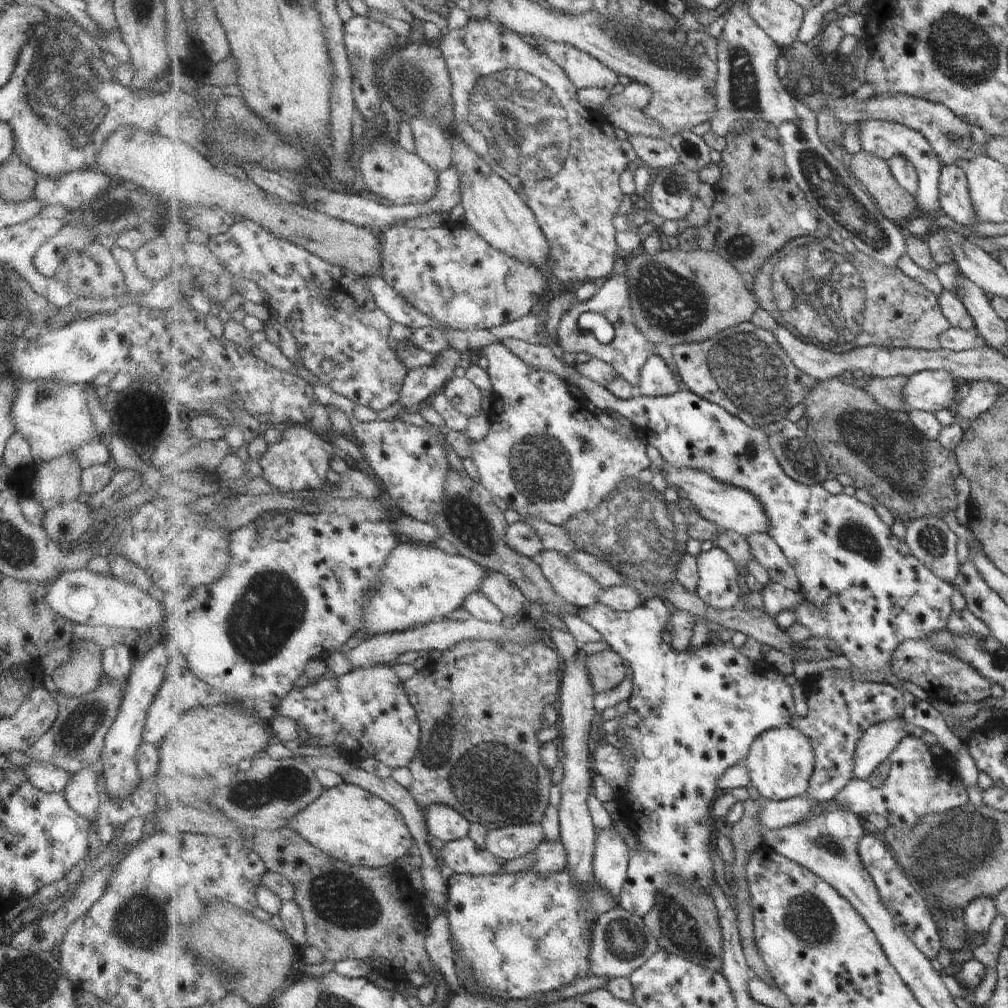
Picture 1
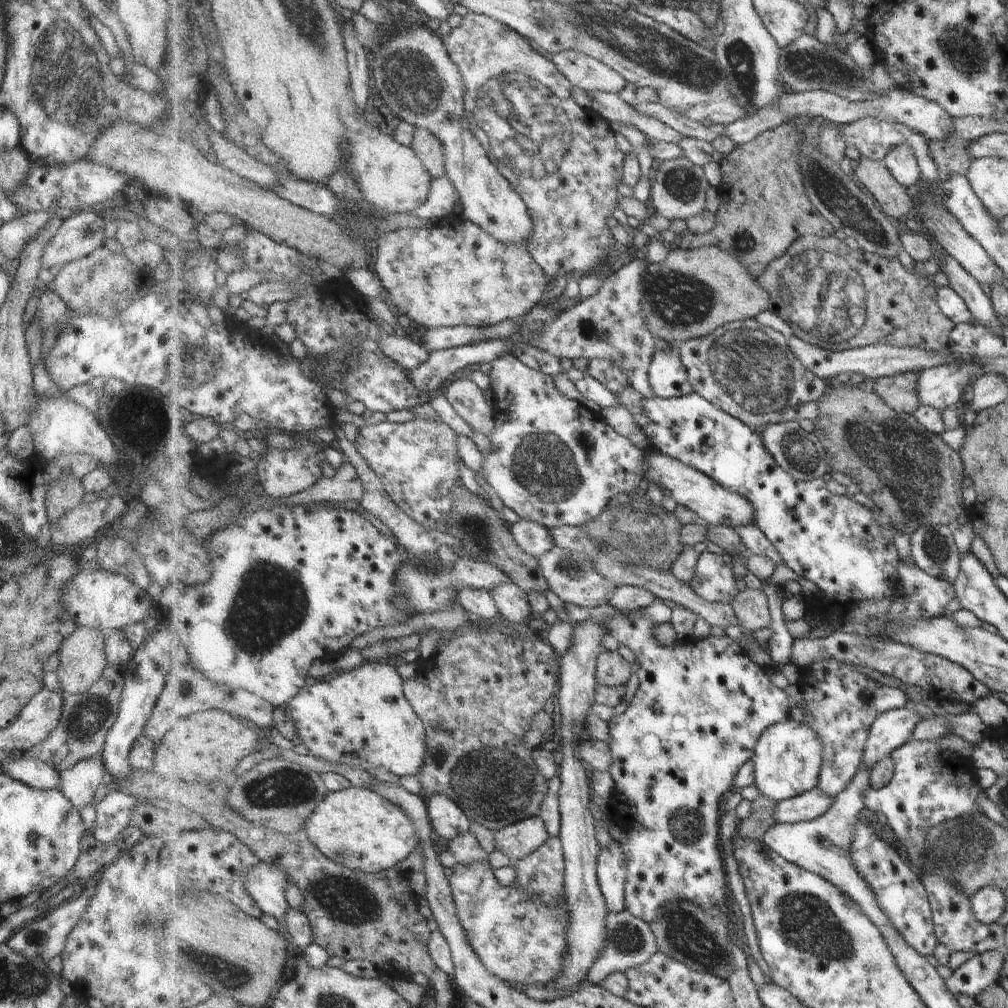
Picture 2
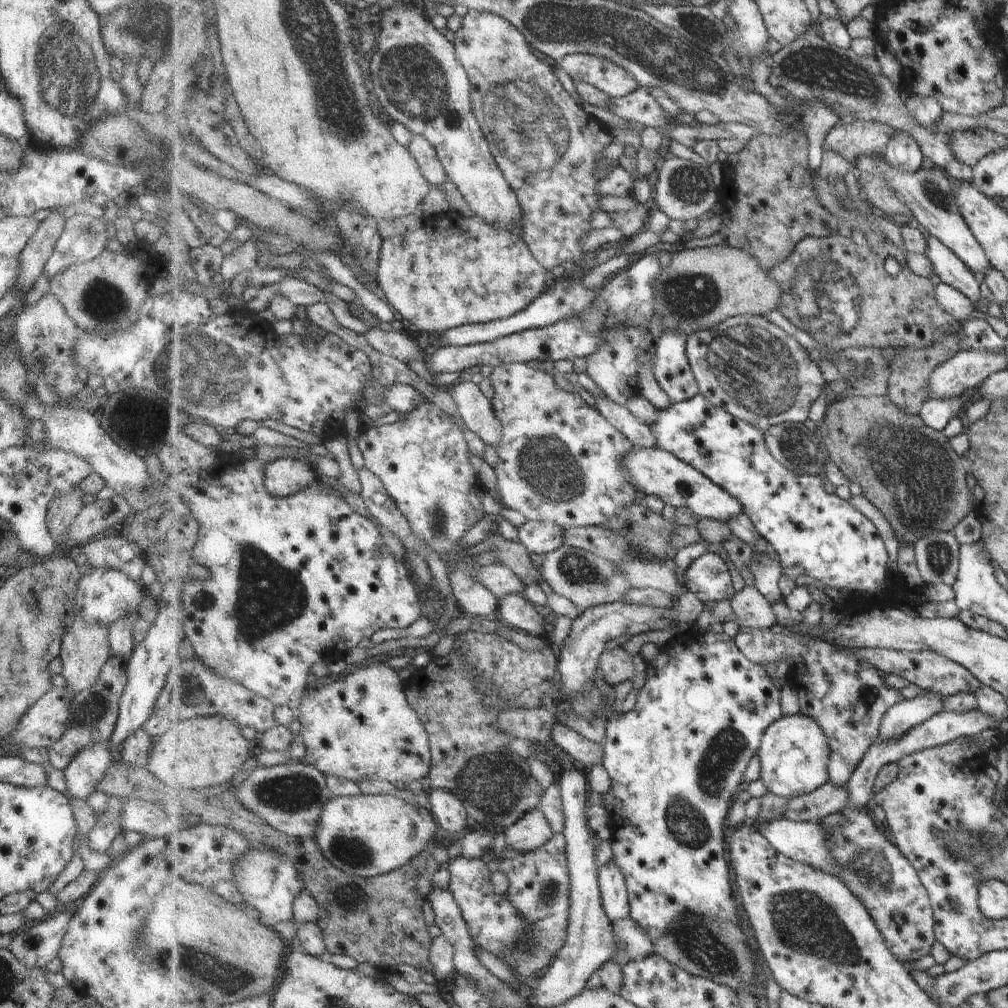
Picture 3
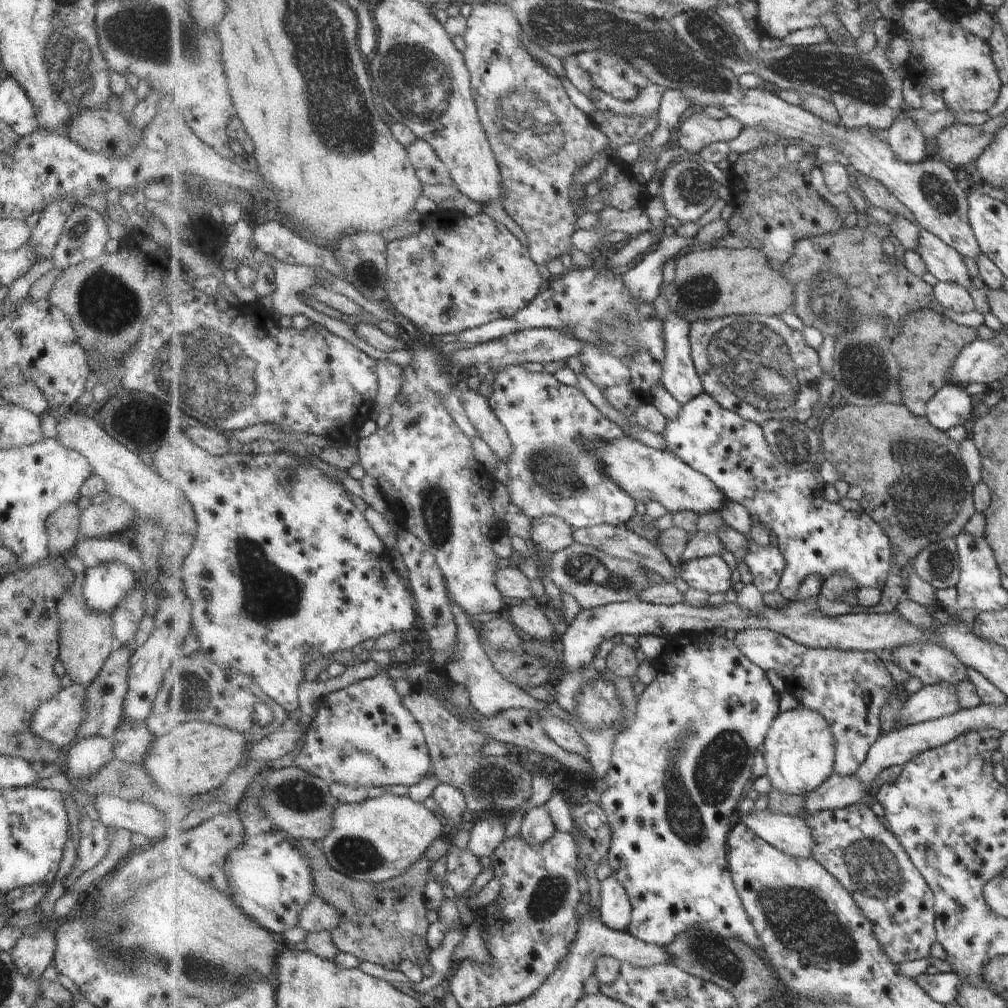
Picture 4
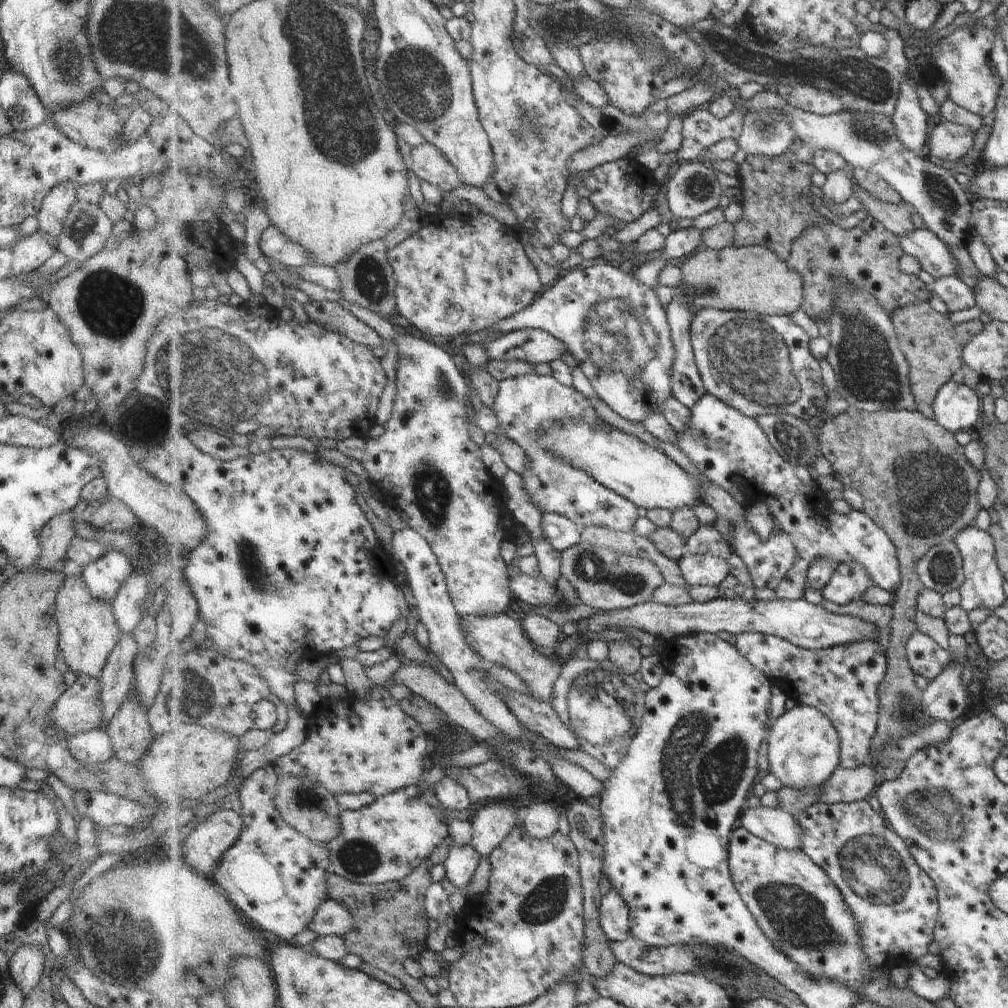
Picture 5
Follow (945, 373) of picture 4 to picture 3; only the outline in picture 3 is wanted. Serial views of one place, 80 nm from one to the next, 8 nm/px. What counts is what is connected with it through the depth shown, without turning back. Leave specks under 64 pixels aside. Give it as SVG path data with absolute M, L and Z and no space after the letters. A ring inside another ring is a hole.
M959 334L955 336L943 336L937 340L937 344L931 347L913 350L898 350L897 354L901 356L901 364L893 368L892 376L889 378L889 398L895 402L897 408L909 415L919 415L924 403L929 399L931 384L929 378L939 369L941 364L945 364L951 358L954 358L961 351L961 338Z

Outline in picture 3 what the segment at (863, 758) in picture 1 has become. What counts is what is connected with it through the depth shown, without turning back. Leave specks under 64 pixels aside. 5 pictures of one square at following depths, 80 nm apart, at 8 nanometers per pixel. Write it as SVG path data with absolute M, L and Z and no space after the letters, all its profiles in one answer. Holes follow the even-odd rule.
M925 691L921 696L903 700L893 706L881 720L878 740L881 742L899 740L901 736L905 736L919 724L923 724L929 718L942 712L943 706L945 706L943 700L945 700L944 696Z

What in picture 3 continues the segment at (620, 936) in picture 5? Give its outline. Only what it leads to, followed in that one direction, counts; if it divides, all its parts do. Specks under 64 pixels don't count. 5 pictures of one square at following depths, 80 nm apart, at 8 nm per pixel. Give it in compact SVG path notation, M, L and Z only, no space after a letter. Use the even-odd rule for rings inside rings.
M615 857L600 868L600 888L605 912L608 913L611 922L625 920L631 916L628 885Z

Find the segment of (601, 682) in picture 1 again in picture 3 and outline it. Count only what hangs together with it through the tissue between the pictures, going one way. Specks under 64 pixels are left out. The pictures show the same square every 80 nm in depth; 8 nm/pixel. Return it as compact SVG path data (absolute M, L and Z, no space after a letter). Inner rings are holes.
M622 647L604 652L600 659L600 670L607 685L611 687L632 680L635 674L633 658Z

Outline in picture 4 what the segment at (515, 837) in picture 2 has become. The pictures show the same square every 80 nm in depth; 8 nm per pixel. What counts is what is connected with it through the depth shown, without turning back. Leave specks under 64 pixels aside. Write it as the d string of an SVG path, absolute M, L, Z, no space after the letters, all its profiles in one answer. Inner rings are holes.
M542 806L532 808L524 814L518 835L521 836L527 844L535 846L550 840L556 831L557 828L555 828L555 824L553 824L551 814Z

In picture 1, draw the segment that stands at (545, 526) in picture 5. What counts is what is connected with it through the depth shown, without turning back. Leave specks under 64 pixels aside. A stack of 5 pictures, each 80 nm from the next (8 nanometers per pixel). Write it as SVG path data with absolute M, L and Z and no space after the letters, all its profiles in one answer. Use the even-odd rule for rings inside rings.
M520 520L507 524L505 540L509 548L513 548L517 554L527 558L538 559L546 551L544 541L537 534L537 530Z

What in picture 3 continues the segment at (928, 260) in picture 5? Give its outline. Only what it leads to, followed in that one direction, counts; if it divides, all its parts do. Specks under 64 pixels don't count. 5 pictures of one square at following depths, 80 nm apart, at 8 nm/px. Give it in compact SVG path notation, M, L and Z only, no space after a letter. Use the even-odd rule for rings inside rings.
M929 235L927 245L929 248L925 255L933 262L934 274L937 274L943 283L959 290L969 300L973 310L985 314L979 310L977 303L984 299L986 294L983 287L975 280L974 274L971 274L965 268L965 264L935 236Z

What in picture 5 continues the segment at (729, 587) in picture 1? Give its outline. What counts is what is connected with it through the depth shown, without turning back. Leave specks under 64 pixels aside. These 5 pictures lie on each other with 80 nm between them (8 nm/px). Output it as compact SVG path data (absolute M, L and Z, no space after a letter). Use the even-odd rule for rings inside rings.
M686 554L678 564L688 581L688 585L693 587L729 585L732 583L728 574L730 570L729 564L715 555Z

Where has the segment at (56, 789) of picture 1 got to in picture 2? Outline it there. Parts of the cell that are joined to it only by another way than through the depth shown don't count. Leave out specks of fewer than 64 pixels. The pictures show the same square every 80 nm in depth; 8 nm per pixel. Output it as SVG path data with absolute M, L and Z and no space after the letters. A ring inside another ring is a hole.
M18 756L9 762L2 762L1 772L5 772L9 778L35 789L55 790L60 787L59 773L41 760Z

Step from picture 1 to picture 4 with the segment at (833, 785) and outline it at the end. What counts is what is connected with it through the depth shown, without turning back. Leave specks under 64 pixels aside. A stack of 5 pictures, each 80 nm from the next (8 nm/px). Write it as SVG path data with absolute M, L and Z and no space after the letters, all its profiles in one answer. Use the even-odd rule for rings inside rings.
M751 629L741 630L734 638L735 645L759 668L765 672L775 671L785 681L786 690L791 692L798 703L813 712L819 712L835 738L836 756L835 773L839 776L851 776L857 773L863 762L867 760L871 746L882 736L881 714L885 704L893 696L895 682L891 674L887 672L885 664L875 652L863 652L859 650L838 650L838 649L813 649L798 644L783 634L766 630Z

